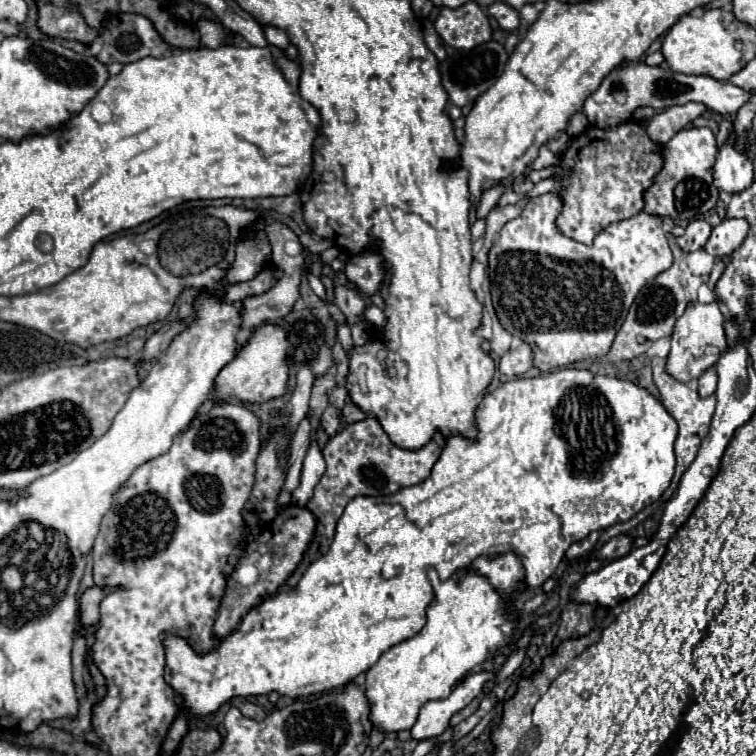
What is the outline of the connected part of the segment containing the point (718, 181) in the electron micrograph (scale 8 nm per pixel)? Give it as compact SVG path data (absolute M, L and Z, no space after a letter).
M731 133L723 149L717 153L717 161L713 165L713 183L719 191L729 195L741 193L753 183L753 163L747 155L735 151L733 143L735 135Z

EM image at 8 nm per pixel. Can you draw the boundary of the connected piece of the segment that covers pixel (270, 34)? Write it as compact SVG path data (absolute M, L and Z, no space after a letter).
M265 25L265 27L263 27L263 33L265 33L265 39L267 39L271 45L277 45L277 47L281 47L281 49L287 49L289 37L287 37L287 33L285 33L283 29L273 27L273 25Z

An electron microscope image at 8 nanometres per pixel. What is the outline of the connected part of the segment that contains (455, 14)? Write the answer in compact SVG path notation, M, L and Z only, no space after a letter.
M467 3L457 9L443 7L435 19L435 29L455 49L473 49L491 39L489 19L477 3Z

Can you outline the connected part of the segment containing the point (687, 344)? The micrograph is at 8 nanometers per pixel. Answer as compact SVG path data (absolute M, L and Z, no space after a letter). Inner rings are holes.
M689 303L685 313L677 319L673 335L671 335L671 349L667 355L667 365L665 371L677 379L677 381L691 381L699 379L701 373L705 373L711 365L717 363L717 359L727 351L727 341L725 341L725 329L723 329L723 313L717 303L701 305L701 303ZM707 345L713 345L717 351L707 355Z

